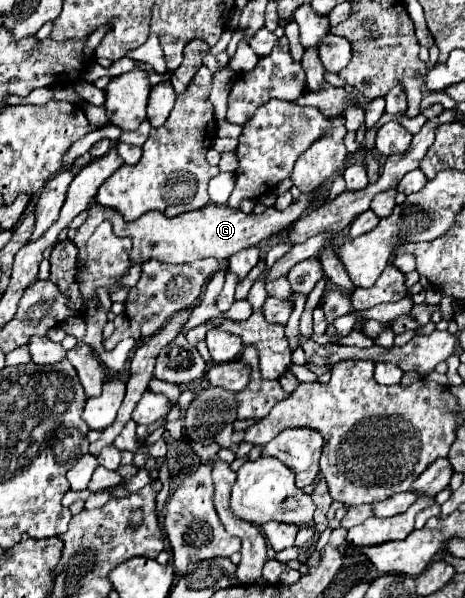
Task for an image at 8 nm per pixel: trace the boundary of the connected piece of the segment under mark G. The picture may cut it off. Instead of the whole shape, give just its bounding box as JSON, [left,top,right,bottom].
[74,194,314,264]

